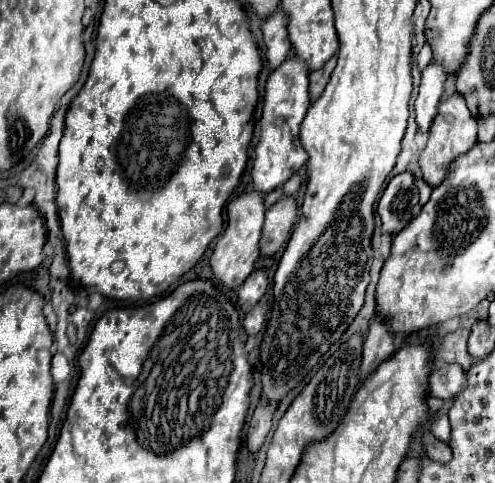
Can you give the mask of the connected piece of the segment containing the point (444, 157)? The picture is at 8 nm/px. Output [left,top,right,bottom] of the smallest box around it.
[420,93,478,187]

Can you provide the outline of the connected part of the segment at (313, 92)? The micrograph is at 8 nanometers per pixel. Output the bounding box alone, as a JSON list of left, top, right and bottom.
[310,57,336,103]

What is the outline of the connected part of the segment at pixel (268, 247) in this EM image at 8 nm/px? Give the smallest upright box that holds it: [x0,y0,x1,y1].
[260,197,296,255]

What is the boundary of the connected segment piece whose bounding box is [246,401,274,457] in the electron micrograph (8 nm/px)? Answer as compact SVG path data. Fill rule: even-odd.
M264 401L254 411L254 417L252 417L250 427L248 427L248 439L246 439L248 453L252 457L256 457L256 453L260 451L260 447L266 441L266 435L268 435L270 427L272 427L272 415L274 415L274 409L270 405L266 405Z

